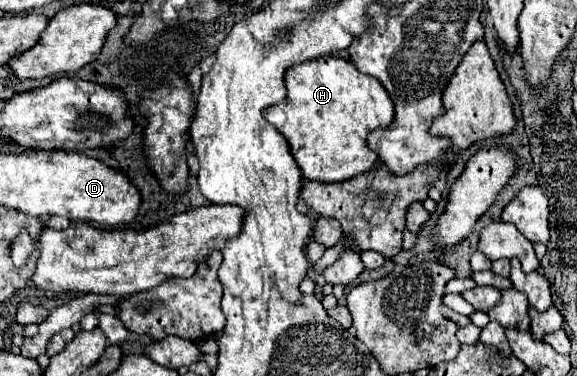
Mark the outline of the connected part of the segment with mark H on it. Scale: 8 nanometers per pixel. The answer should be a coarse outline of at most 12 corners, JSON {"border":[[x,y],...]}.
{"border":[[340,56],[292,66],[264,118],[306,180],[342,182],[394,122],[378,78]]}

